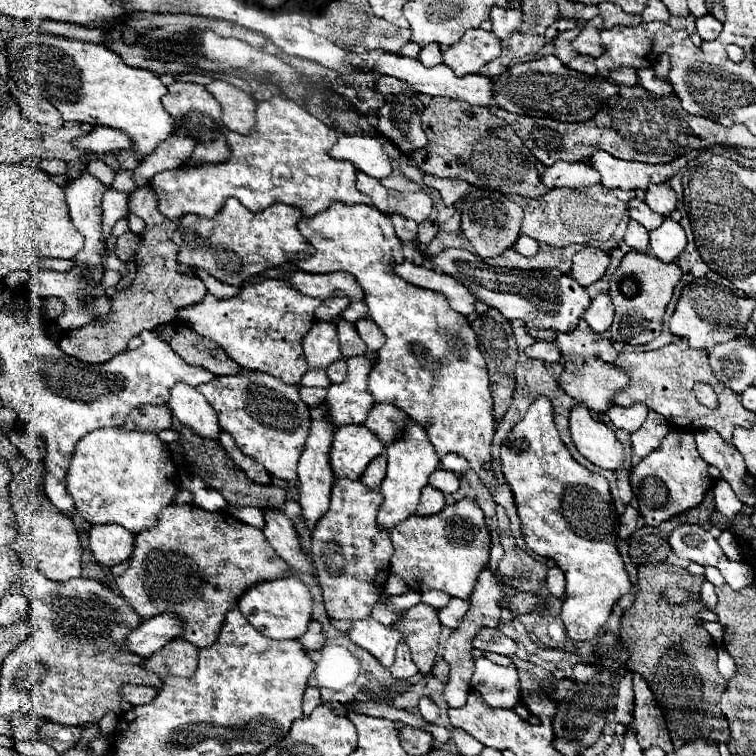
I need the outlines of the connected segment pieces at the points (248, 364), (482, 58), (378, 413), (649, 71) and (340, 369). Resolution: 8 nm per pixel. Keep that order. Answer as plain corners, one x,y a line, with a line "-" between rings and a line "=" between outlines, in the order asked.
263,279
259,283
245,285
241,293
231,299
217,299
207,293
199,303
181,307
177,319
201,337
215,341
243,369
263,371
289,385
299,385
301,377
307,373
301,339
313,327
313,313
319,305
321,299
301,295
285,281
=
469,29
465,35
443,49
443,63
455,71
455,75
463,77
469,73
477,73
483,65
497,59
501,55
501,43
491,31
=
375,403
365,421
365,427
371,429
373,433
377,433
377,437
383,441
383,445
389,445
403,431
405,417
407,415
391,403
=
645,67
645,69
637,69
637,77
639,77
639,85
643,89
647,89
649,93
655,93
655,95
669,95
673,91
671,83
665,81
663,77
655,75
653,67
=
344,358
334,362
327,368
327,375
331,383
341,383
347,375
347,364

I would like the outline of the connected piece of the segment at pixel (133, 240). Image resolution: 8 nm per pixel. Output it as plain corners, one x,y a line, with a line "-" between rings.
129,231
123,233
121,237
117,237
117,243
115,243
115,255
121,259
121,263
133,263
135,261
135,253
141,245
141,235
135,235
135,233

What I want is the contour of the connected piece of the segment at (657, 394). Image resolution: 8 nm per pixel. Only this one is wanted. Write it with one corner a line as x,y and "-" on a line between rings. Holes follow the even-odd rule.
685,339
669,343
657,351
621,353
617,357
615,367
621,367
621,371
629,375
629,385
613,397
613,405
631,407
635,403
645,403
649,409
661,413
673,427
677,425
679,429
687,429
687,431
691,431
691,427
693,429
711,427
727,443
731,441
731,433
735,427
749,429
755,425
755,415
741,405
739,395
733,393
727,385
721,385
721,381
717,381
717,377
713,375
713,369
709,367
709,361
707,361
707,351
693,349
-
699,381
709,383
713,391
717,393
717,399
719,399
717,409
709,409
695,399
693,385

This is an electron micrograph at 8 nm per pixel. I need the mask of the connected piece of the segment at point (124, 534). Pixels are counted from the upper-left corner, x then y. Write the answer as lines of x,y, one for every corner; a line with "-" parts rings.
93,525
89,531
89,547
101,565
113,567
131,557
133,535
119,525

